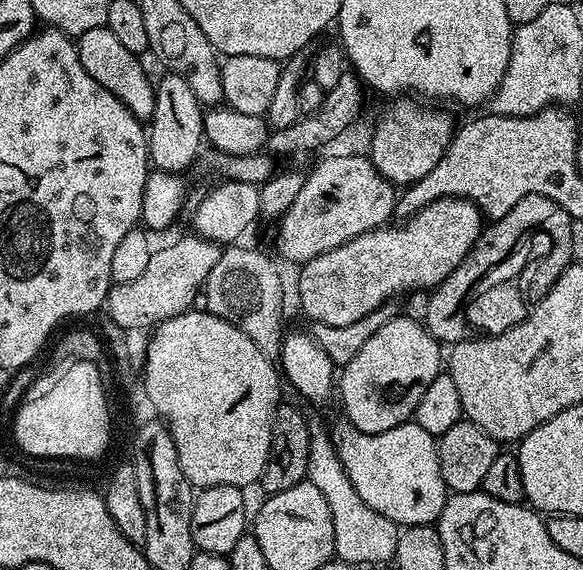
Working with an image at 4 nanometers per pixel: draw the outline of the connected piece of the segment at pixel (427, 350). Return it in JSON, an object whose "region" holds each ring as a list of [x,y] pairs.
{"region":[[[397,316],[392,318],[386,324],[382,324],[382,328],[378,328],[378,332],[374,332],[374,336],[370,336],[370,340],[366,340],[366,344],[362,344],[362,348],[358,348],[358,356],[354,356],[354,360],[350,360],[342,367],[338,374],[338,398],[340,394],[340,402],[342,413],[345,418],[349,418],[354,424],[354,428],[358,428],[367,434],[377,434],[378,432],[386,432],[390,428],[402,425],[403,422],[409,421],[415,415],[418,400],[422,400],[422,392],[426,392],[426,388],[430,388],[430,384],[442,373],[442,346],[437,342],[436,338],[424,327],[423,321],[419,317],[403,318]]]}

